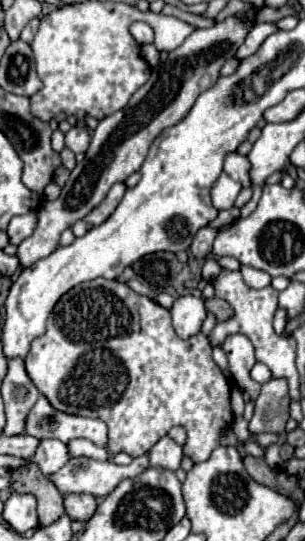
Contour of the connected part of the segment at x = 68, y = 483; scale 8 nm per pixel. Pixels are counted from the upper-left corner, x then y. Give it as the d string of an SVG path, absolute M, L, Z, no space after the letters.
M142 454L132 460L128 466L118 466L110 460L98 462L92 458L70 458L58 472L50 474L48 480L66 494L92 494L106 496L122 480L136 478L148 468L148 454Z

